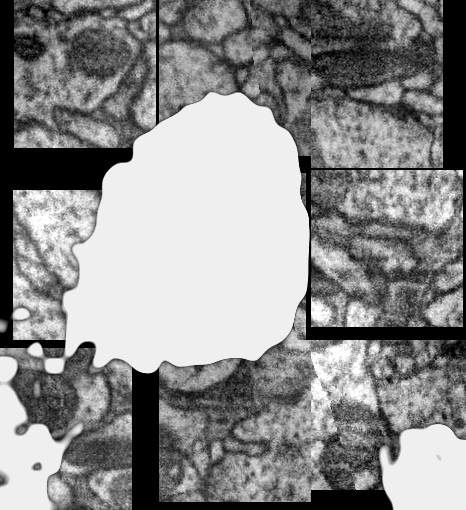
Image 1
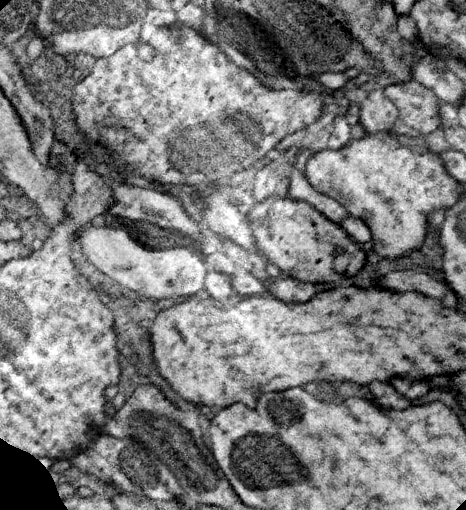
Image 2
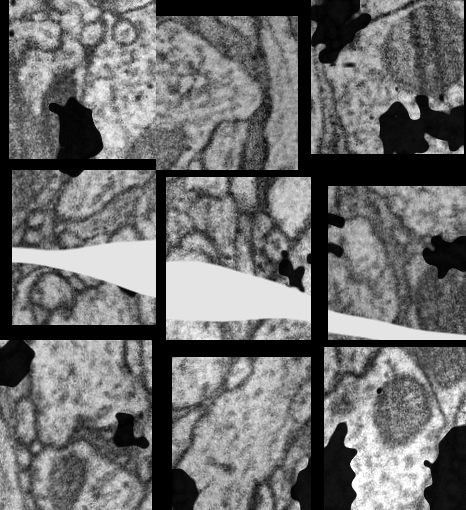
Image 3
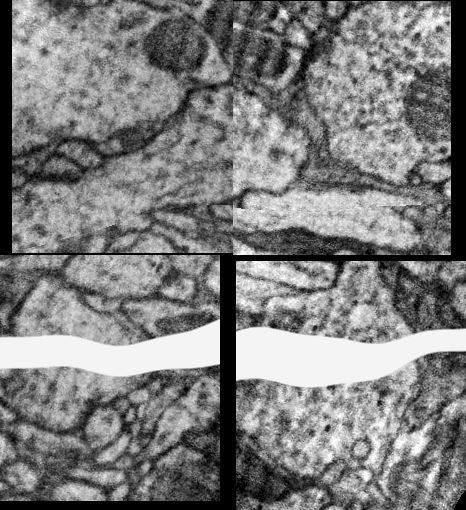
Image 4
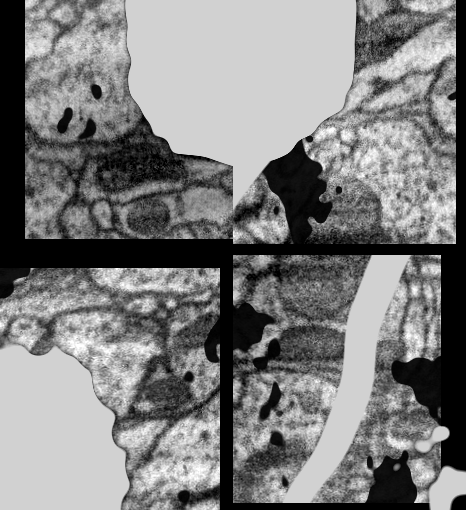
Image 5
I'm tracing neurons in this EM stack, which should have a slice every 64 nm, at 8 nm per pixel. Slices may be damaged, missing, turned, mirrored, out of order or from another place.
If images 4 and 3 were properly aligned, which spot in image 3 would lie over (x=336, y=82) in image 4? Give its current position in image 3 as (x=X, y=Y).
(x=438, y=205)

